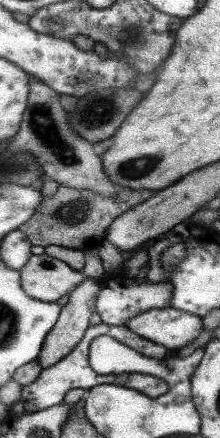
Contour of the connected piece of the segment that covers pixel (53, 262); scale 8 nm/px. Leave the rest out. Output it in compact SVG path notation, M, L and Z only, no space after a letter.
M44 253L31 255L19 271L19 284L26 296L44 303L57 302L85 279L81 271L74 271L64 262Z

